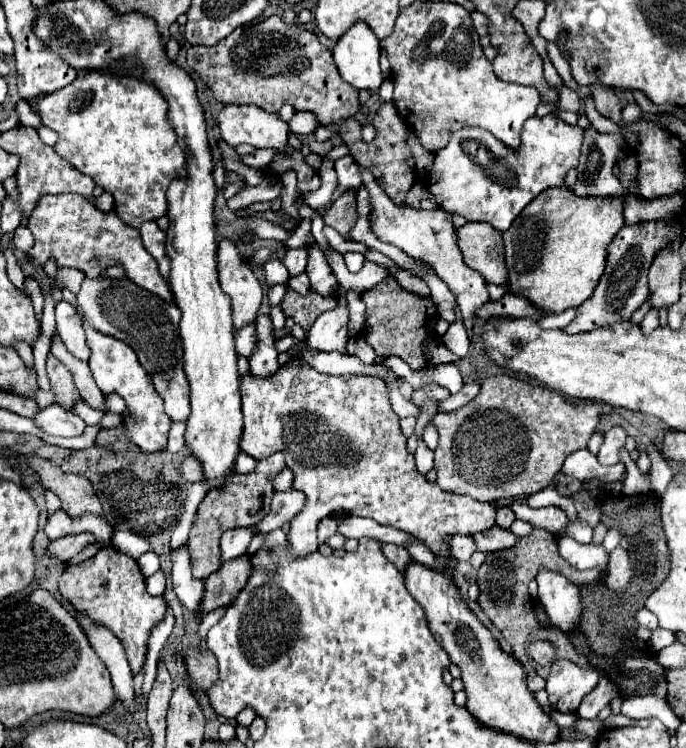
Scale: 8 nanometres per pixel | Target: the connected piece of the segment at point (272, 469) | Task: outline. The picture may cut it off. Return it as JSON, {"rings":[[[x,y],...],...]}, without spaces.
{"rings":[[[273,453],[271,457],[259,459],[255,471],[241,475],[241,473],[233,473],[227,481],[223,489],[211,489],[205,499],[201,501],[197,513],[195,513],[195,521],[191,525],[191,533],[189,533],[189,541],[187,541],[187,549],[191,555],[191,569],[193,569],[193,577],[207,581],[207,577],[211,573],[215,573],[223,561],[221,561],[221,549],[219,549],[219,539],[227,529],[237,529],[243,525],[253,525],[259,523],[271,507],[271,499],[273,499],[273,479],[275,475],[279,475],[285,469],[285,459],[283,453]]]}

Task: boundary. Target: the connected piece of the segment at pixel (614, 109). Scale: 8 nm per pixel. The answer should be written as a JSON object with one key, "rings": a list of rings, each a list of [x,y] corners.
{"rings":[[[593,83],[591,87],[591,95],[595,101],[595,107],[601,115],[613,119],[617,125],[621,125],[621,103],[615,95],[615,91],[611,87],[605,87],[601,83]]]}

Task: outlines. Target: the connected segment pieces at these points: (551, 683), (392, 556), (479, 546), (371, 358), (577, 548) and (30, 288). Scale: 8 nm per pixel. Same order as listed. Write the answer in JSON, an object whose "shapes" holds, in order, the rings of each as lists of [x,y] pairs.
{"shapes":[[[[557,659],[547,677],[547,695],[555,711],[575,713],[581,699],[597,685],[599,673],[595,667],[579,667],[569,659]]],[[[383,543],[381,545],[381,551],[401,571],[405,571],[405,565],[411,561],[411,555],[409,555],[409,551],[405,547],[397,547],[397,545],[391,545],[391,543],[389,545]]],[[[493,525],[491,529],[483,531],[483,533],[475,533],[471,535],[475,541],[475,549],[483,551],[483,553],[491,553],[491,551],[499,551],[505,547],[511,547],[515,543],[513,533],[509,533],[507,529],[501,529],[499,525]]],[[[361,335],[349,337],[349,341],[347,341],[347,353],[357,355],[363,363],[369,363],[369,365],[375,363],[375,351],[373,351],[373,347]]],[[[561,537],[559,539],[559,553],[561,557],[573,565],[575,569],[599,569],[605,571],[609,563],[609,555],[603,547],[597,545],[581,545],[573,537]]],[[[25,277],[25,293],[33,299],[33,303],[37,305],[37,311],[43,313],[43,293],[35,277]]]]}

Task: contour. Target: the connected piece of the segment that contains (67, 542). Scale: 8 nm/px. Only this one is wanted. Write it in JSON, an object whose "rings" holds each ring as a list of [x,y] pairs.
{"rings":[[[81,533],[81,535],[69,535],[69,537],[59,537],[57,541],[51,541],[47,547],[47,557],[55,557],[61,561],[73,559],[85,545],[95,543],[91,533]]]}

